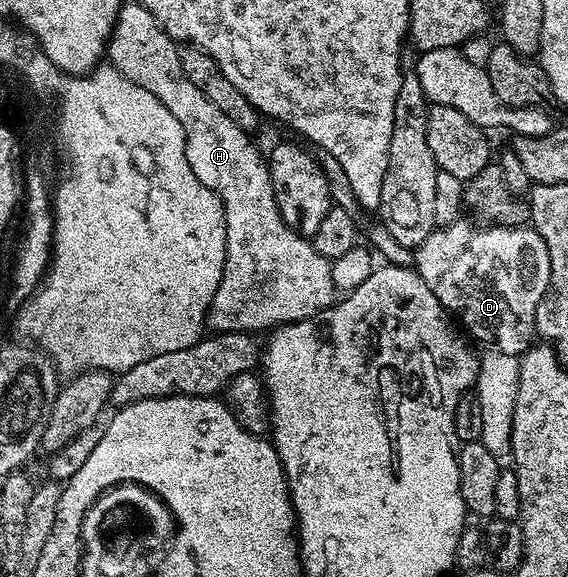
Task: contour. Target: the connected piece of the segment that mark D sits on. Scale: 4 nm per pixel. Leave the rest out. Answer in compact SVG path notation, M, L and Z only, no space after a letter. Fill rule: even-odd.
M459 217L448 227L437 227L432 231L423 245L415 248L414 269L419 272L422 281L430 285L430 293L438 297L444 310L473 340L481 339L488 343L484 345L491 345L507 355L523 356L537 338L538 305L548 292L550 253L546 253L546 241L542 241L531 225L494 227L467 223L465 219Z

